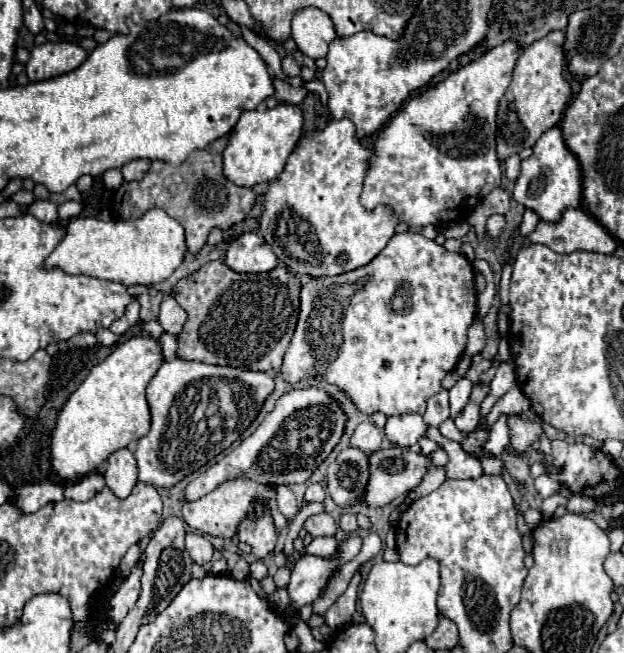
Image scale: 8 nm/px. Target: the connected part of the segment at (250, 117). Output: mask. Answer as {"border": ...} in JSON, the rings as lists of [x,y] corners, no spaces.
{"border":[[[277,104],[275,108],[257,108],[243,112],[231,132],[227,150],[223,152],[223,174],[237,186],[255,186],[275,180],[299,142],[303,132],[303,110],[297,104]]]}

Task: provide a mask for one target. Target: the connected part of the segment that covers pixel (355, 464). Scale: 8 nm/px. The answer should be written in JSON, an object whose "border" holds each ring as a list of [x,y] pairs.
{"border":[[[357,448],[343,450],[327,470],[327,490],[335,504],[347,506],[363,498],[369,478],[367,456]]]}

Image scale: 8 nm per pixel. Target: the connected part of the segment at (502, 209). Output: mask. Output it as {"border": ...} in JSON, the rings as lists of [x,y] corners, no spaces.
{"border":[[[493,188],[473,210],[469,216],[469,224],[475,228],[477,236],[485,236],[485,222],[491,214],[507,214],[509,212],[509,194],[503,188]]]}

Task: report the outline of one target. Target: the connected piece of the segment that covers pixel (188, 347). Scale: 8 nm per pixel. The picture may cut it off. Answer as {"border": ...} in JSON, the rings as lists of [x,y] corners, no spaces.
{"border":[[[209,262],[183,278],[173,296],[189,318],[179,334],[179,358],[255,372],[279,372],[299,318],[299,278],[285,266],[265,274],[239,274],[223,262]]]}

